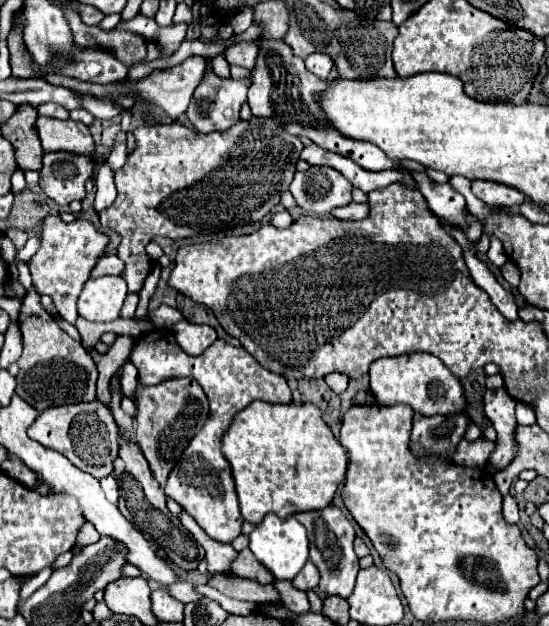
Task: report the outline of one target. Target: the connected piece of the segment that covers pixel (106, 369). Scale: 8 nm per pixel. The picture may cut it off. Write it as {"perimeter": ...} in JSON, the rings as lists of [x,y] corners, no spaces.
{"perimeter":[[[129,335],[117,337],[117,341],[103,355],[97,353],[97,349],[91,349],[91,357],[99,372],[99,379],[97,379],[97,401],[103,401],[103,405],[107,405],[107,407],[111,403],[109,381],[111,381],[113,373],[119,371],[121,365],[127,361],[131,349],[133,349],[133,339]]]}

